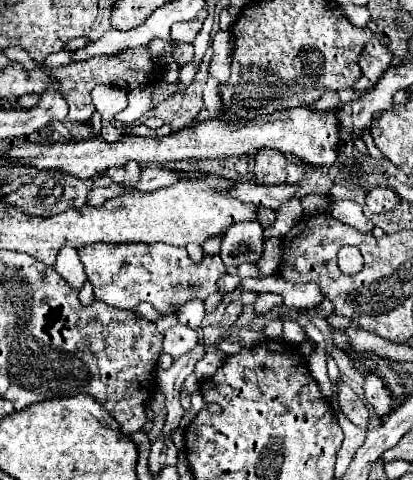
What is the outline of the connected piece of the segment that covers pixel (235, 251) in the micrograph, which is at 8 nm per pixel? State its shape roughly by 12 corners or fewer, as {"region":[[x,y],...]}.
{"region":[[233,224],[221,244],[225,266],[257,262],[263,228]]}

